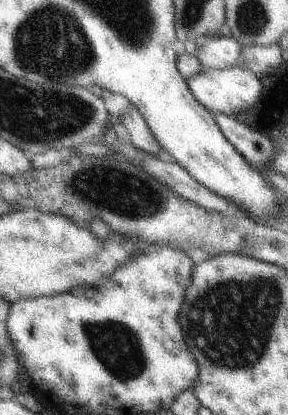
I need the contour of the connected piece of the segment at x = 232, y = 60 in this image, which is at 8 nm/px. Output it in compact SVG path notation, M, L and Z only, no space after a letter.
M214 36L209 37L208 42L196 51L195 56L200 60L203 70L222 69L241 65L242 47L242 44L234 36Z

